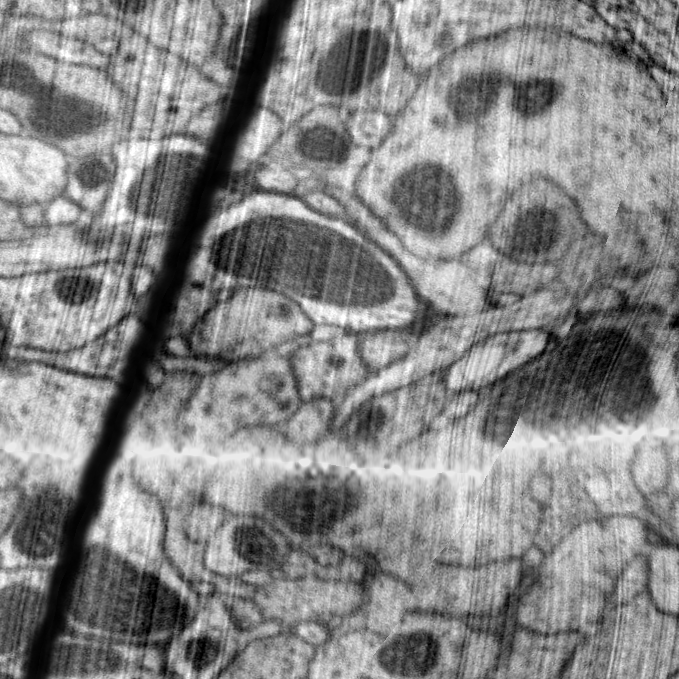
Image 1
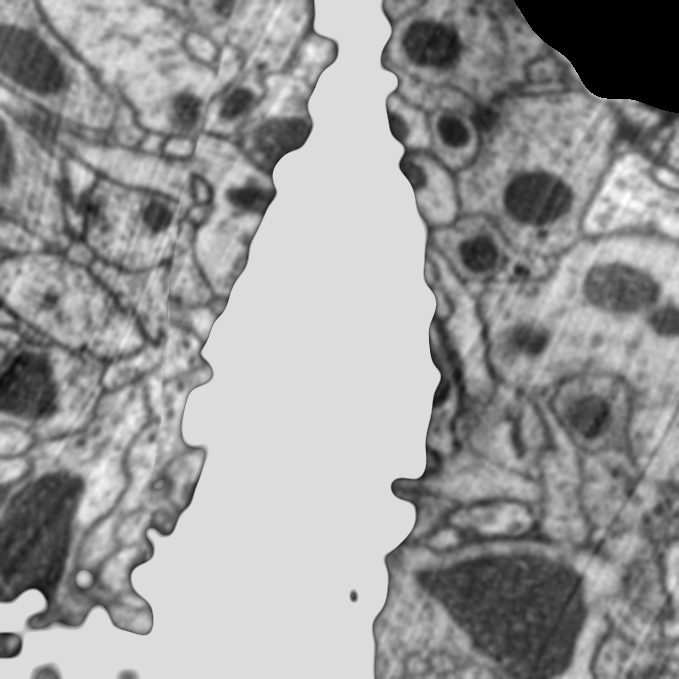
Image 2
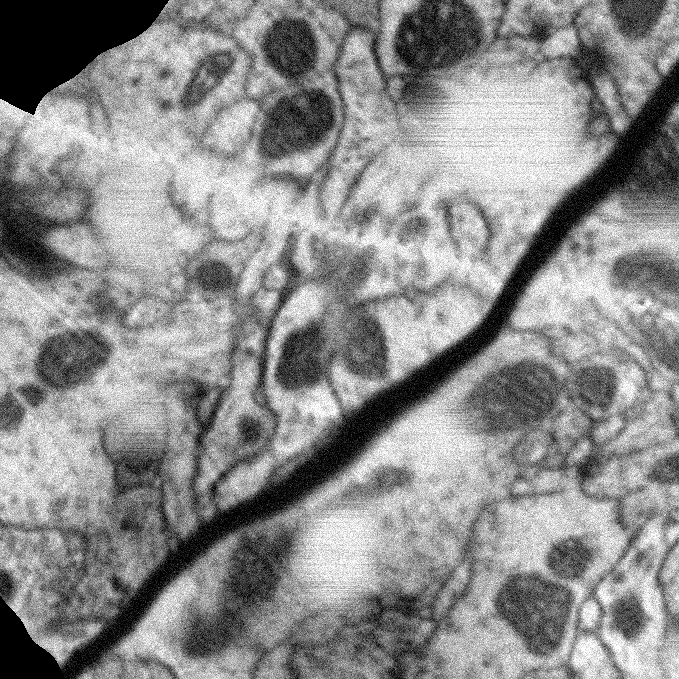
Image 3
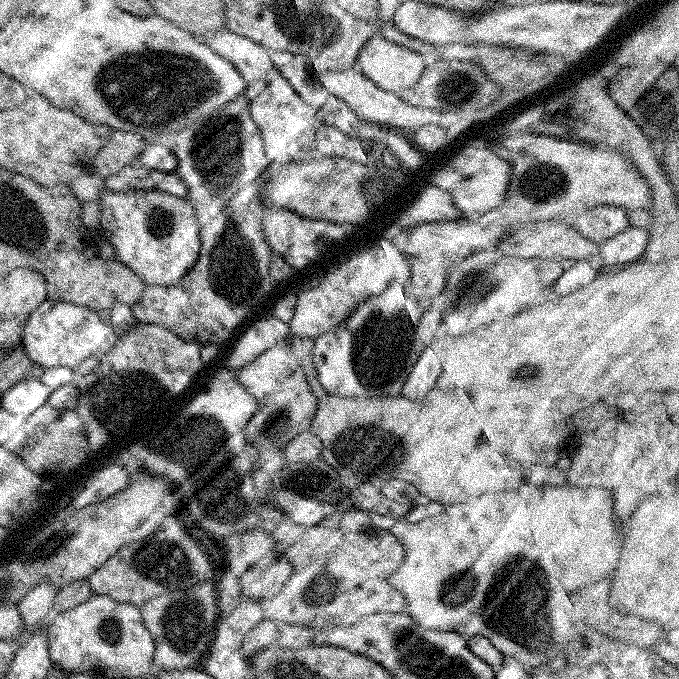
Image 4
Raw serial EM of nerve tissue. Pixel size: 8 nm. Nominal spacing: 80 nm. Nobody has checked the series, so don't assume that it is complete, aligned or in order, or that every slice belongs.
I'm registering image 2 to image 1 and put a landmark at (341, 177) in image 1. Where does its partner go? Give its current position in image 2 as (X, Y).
(469, 289)

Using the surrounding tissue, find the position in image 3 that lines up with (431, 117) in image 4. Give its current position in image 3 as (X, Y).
(256, 275)

